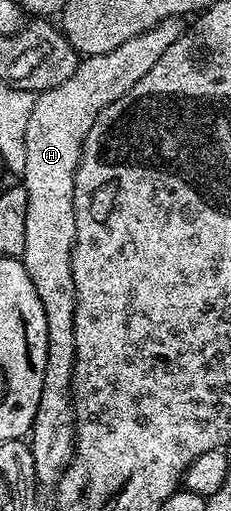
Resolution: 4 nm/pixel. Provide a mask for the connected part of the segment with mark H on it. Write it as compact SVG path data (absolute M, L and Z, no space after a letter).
M174 17L159 21L147 33L139 33L131 37L131 41L123 41L119 49L111 49L111 53L99 53L82 58L78 62L75 73L63 81L63 85L55 85L51 89L40 92L33 100L31 117L27 121L27 165L23 176L23 186L27 189L27 245L23 262L31 281L35 285L35 293L39 293L39 301L43 301L43 313L47 313L47 373L43 373L43 397L39 397L39 409L35 413L31 446L35 473L38 484L42 488L56 488L61 479L61 472L69 468L73 459L75 446L75 420L73 418L73 366L75 365L75 281L71 273L71 252L73 242L77 240L75 229L75 213L73 212L73 186L75 173L81 160L81 150L85 144L91 125L95 125L95 117L107 105L119 101L123 93L127 93L139 81L139 77L147 77L151 73L155 61L179 41L185 32L186 24L180 18Z

